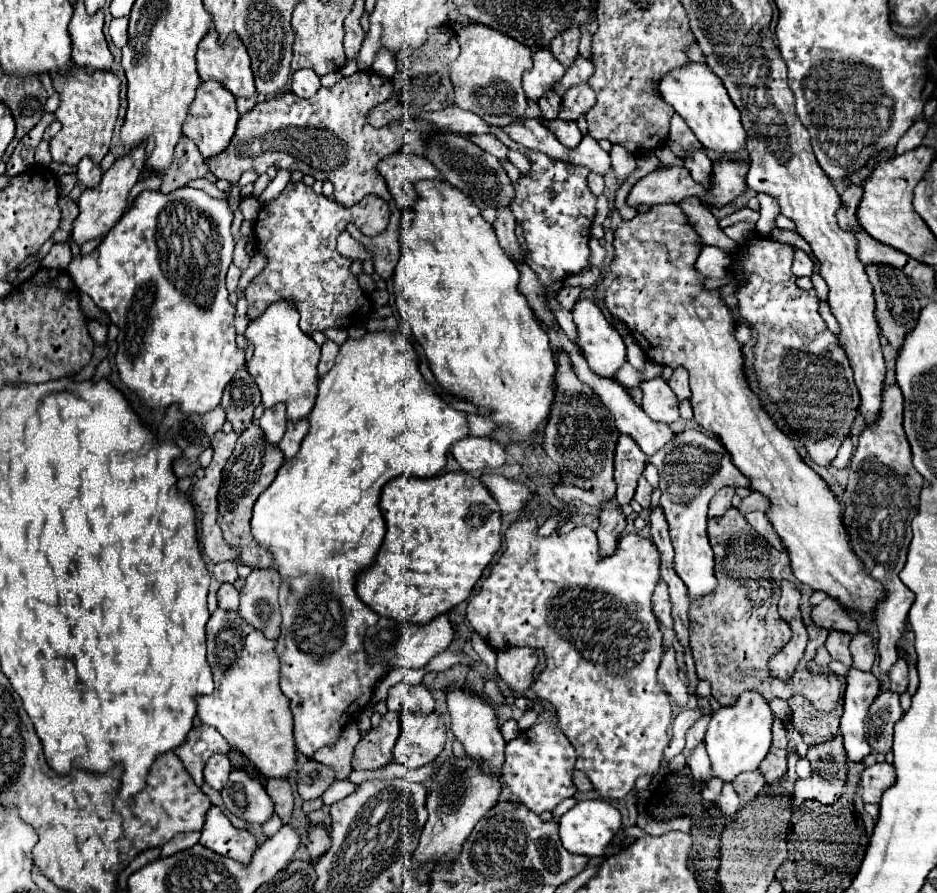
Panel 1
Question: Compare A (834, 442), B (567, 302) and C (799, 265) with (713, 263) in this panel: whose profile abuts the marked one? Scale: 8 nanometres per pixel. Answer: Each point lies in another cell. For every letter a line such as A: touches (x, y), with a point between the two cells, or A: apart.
A: touches (730, 262)
B: apart
C: apart

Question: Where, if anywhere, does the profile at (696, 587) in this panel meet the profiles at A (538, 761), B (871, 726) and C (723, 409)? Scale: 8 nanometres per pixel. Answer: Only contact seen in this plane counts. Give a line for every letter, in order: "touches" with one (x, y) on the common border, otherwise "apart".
A: apart
B: apart
C: touches (728, 452)

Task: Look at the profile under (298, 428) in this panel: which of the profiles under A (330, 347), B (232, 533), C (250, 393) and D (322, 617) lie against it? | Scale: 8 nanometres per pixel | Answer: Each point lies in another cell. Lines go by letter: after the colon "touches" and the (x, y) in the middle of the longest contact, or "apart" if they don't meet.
A: apart
B: touches (281, 452)
C: apart
D: touches (301, 441)

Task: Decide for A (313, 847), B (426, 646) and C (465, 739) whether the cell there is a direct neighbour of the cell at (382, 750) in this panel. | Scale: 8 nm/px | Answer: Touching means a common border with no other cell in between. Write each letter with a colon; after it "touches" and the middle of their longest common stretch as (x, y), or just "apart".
A: apart
B: apart
C: apart

